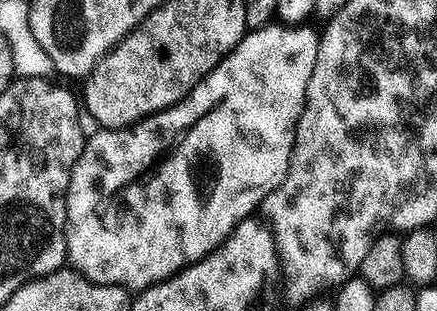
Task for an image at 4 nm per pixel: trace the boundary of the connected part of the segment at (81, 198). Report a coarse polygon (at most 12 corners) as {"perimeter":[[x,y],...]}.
{"perimeter":[[246,30],[221,101],[159,149],[137,221],[97,223],[113,130],[65,195],[68,266],[140,293],[287,177],[318,32]]}

